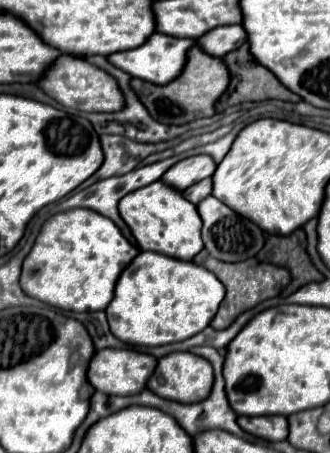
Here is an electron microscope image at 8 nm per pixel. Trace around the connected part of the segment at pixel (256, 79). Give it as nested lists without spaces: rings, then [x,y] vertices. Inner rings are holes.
[[[240,45],[232,53],[224,55],[222,61],[230,71],[230,85],[222,99],[216,103],[216,111],[222,111],[228,105],[236,105],[242,101],[264,101],[264,99],[282,99],[282,101],[300,101],[292,91],[284,89],[284,85],[274,77],[272,71],[254,63],[256,59],[250,55],[248,45]]]

